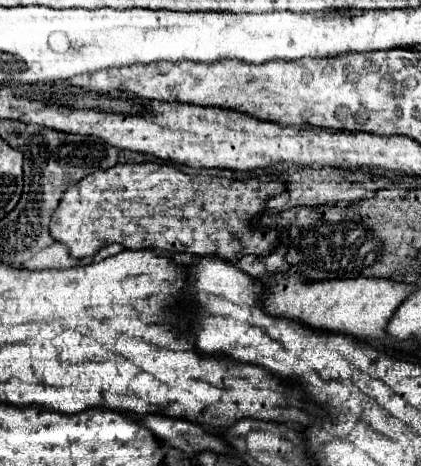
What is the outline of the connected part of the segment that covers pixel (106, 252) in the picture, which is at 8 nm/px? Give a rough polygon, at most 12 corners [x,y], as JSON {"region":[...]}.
{"region":[[106,242],[94,254],[92,262],[100,262],[106,256],[120,254],[124,250],[122,244]]}

